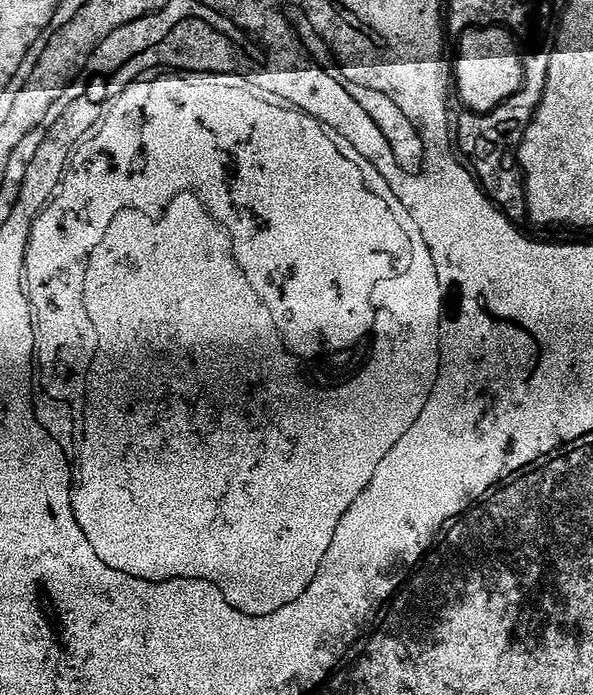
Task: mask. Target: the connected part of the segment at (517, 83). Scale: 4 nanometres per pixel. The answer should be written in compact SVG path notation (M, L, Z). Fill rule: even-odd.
M505 27L471 28L464 32L459 40L454 68L455 93L457 90L464 104L462 106L467 111L487 115L507 103L523 88L523 57L521 53L518 54L515 37Z

